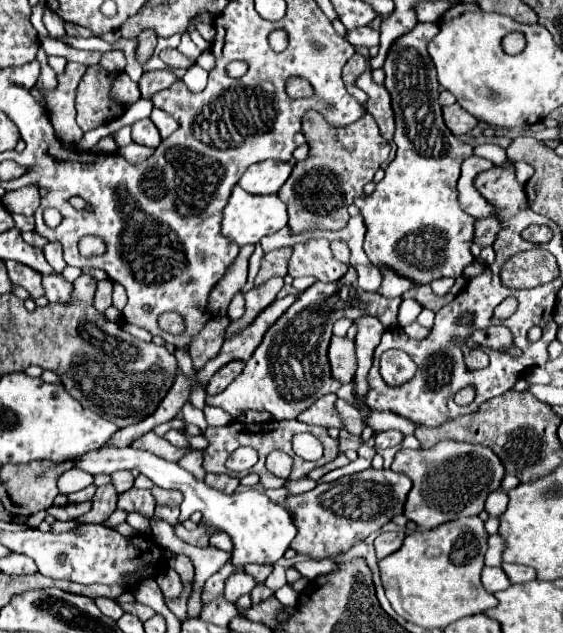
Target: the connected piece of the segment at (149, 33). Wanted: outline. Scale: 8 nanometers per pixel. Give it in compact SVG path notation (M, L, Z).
M147 29L145 33L139 33L139 47L137 47L137 59L141 63L145 63L151 55L153 55L153 49L157 45L157 35L153 33L153 29Z

